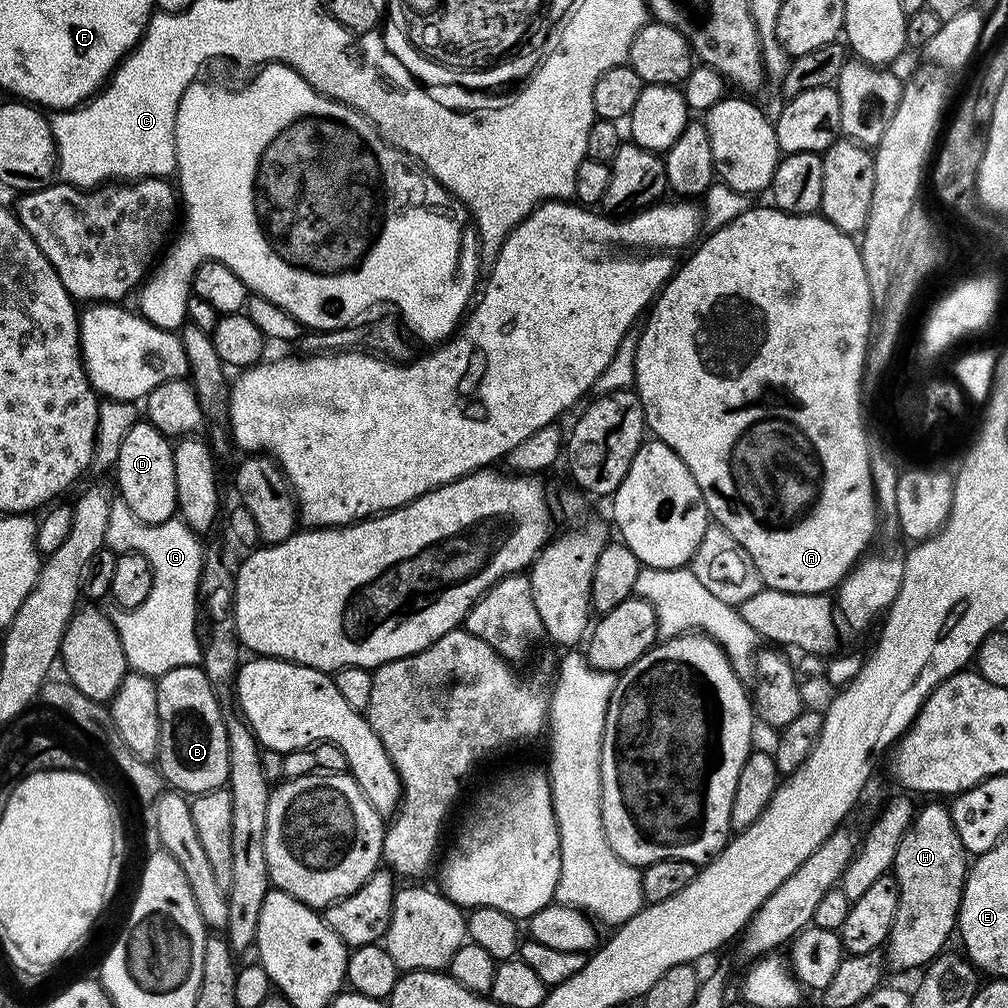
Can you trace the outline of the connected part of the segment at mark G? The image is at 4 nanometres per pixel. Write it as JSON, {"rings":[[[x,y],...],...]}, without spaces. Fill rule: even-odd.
{"rings":[[[116,496],[111,501],[105,547],[114,554],[140,552],[150,562],[152,570],[151,588],[143,600],[130,609],[117,611],[118,614],[113,615],[113,623],[119,632],[129,669],[159,678],[180,665],[195,663],[193,646],[178,644],[178,640],[186,640],[194,632],[194,600],[199,597],[206,556],[200,550],[201,539],[197,533],[179,517],[146,524],[137,519],[124,499]]]}

